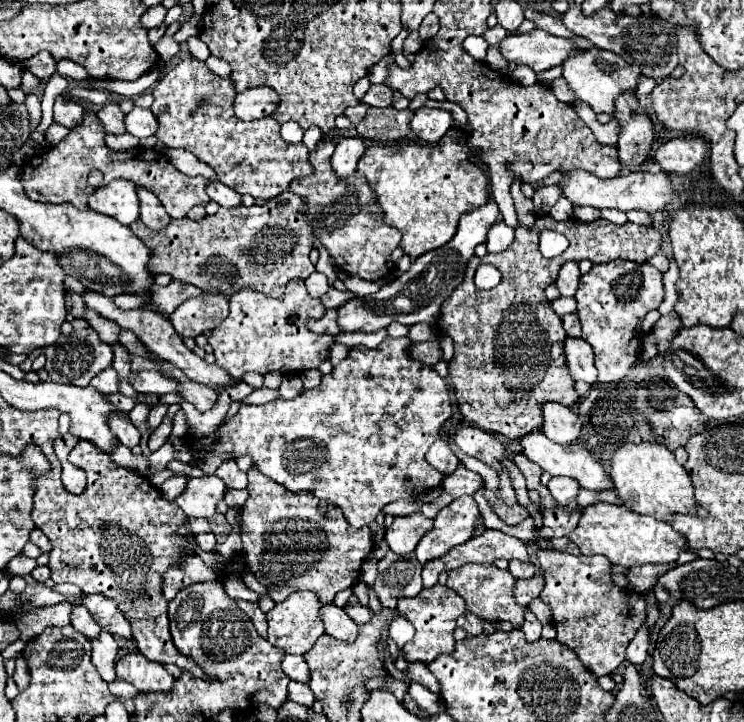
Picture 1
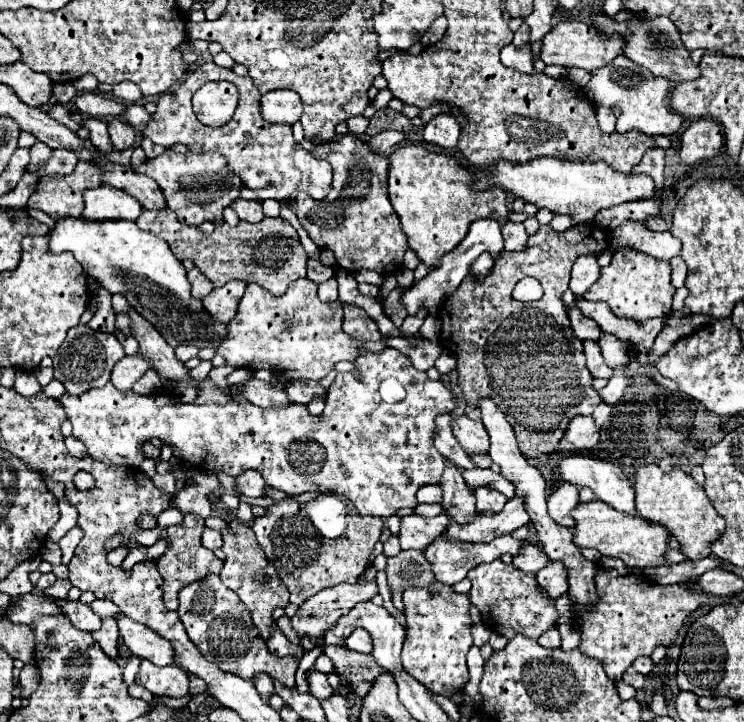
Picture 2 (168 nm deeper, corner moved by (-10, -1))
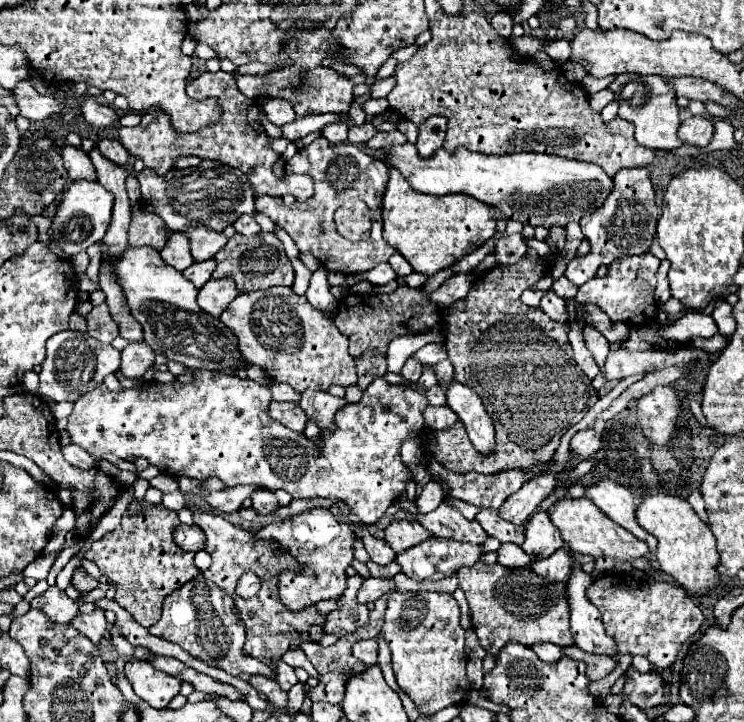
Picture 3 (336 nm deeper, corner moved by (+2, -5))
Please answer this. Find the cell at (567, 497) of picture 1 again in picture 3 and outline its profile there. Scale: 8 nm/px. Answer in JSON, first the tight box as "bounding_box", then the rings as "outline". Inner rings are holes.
{"bounding_box":[522,512,564,560],"outline":[[[536,512],[532,520],[526,524],[526,540],[522,544],[524,552],[532,560],[540,560],[556,552],[560,546],[564,546],[560,530],[552,524],[548,512]]]}

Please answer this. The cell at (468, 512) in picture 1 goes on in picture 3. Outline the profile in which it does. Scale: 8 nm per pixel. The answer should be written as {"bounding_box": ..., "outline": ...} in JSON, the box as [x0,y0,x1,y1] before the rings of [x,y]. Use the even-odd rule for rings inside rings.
{"bounding_box":[500,476,556,524],"outline":[[[540,476],[536,480],[526,482],[518,492],[506,498],[500,506],[500,516],[512,524],[526,524],[526,520],[534,514],[540,502],[554,490],[556,476]]]}

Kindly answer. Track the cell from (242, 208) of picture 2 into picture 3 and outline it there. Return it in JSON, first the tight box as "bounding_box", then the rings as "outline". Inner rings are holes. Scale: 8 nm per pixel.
{"bounding_box":[232,214,260,236],"outline":[[[250,214],[240,216],[232,226],[236,228],[236,232],[240,232],[240,234],[244,234],[244,236],[252,236],[252,234],[258,234],[258,232],[260,232],[260,226],[256,224],[256,220],[254,220]]]}

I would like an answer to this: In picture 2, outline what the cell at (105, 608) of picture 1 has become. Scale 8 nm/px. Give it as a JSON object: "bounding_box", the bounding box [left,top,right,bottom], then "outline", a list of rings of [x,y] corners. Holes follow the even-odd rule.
{"bounding_box":[118,614,174,666],"outline":[[[124,614],[118,618],[118,628],[124,638],[124,644],[132,650],[132,654],[154,662],[156,666],[172,666],[174,664],[174,648],[172,644],[150,630],[144,624],[138,624]]]}

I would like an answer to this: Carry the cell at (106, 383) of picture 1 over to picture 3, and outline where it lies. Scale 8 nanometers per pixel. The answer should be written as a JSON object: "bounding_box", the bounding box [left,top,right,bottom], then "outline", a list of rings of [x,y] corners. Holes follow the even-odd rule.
{"bounding_box":[118,342,154,378],"outline":[[[132,342],[122,350],[122,364],[118,372],[126,378],[142,378],[154,364],[154,350],[146,342]]]}

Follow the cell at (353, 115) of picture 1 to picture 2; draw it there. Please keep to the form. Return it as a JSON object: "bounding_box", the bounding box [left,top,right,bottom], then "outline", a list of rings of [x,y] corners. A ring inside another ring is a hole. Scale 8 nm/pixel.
{"bounding_box":[346,116,368,134],"outline":[[[354,116],[354,118],[350,118],[346,124],[348,124],[348,130],[350,130],[352,134],[364,134],[366,128],[368,128],[368,120],[366,120],[364,116]]]}

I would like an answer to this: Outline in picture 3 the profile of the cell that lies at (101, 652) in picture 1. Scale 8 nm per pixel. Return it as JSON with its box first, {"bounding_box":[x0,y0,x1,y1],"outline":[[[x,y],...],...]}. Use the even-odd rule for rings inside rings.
{"bounding_box":[72,610,106,644],"outline":[[[94,610],[92,614],[80,614],[80,618],[74,618],[72,626],[76,626],[76,630],[80,630],[92,644],[100,644],[100,640],[104,638],[106,632],[106,618],[102,610]]]}

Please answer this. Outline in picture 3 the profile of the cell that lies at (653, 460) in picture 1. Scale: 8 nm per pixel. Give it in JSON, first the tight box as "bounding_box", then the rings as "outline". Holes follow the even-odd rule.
{"bounding_box":[636,492,718,592],"outline":[[[664,492],[642,496],[636,510],[638,524],[658,540],[658,564],[660,570],[674,576],[680,586],[690,592],[706,592],[718,584],[718,550],[716,538],[708,524],[698,518],[694,508],[680,496],[670,496]]]}

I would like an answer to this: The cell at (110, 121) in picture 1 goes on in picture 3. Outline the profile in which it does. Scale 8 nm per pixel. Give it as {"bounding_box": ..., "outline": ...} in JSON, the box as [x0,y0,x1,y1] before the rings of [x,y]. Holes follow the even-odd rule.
{"bounding_box":[98,138,128,166],"outline":[[[102,138],[98,142],[98,150],[118,166],[126,166],[128,162],[128,150],[124,150],[124,146],[116,138]]]}

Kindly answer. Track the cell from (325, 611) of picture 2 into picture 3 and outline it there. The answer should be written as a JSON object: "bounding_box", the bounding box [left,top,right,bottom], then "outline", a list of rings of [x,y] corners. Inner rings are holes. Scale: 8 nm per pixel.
{"bounding_box":[358,578,394,604],"outline":[[[368,578],[368,580],[362,582],[362,586],[358,590],[358,602],[360,604],[372,604],[372,602],[376,602],[382,594],[386,594],[392,588],[394,588],[394,582],[392,580]]]}

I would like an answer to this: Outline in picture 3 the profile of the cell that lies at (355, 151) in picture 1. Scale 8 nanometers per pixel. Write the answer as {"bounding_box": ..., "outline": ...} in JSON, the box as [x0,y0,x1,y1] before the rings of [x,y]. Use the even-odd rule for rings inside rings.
{"bounding_box":[368,130,406,150],"outline":[[[398,130],[394,132],[376,132],[370,140],[368,140],[368,148],[372,150],[380,150],[380,148],[386,148],[386,146],[392,146],[392,144],[406,144],[406,136]]]}

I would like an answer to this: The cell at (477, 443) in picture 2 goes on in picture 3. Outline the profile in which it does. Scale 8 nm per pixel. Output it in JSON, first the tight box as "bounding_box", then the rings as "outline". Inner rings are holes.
{"bounding_box":[424,406,460,430],"outline":[[[428,406],[424,410],[424,420],[432,430],[446,430],[452,428],[456,422],[460,422],[460,418],[456,418],[454,410],[448,410],[448,406],[440,406],[440,408]]]}

